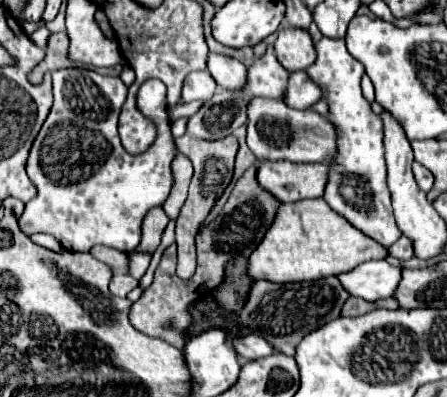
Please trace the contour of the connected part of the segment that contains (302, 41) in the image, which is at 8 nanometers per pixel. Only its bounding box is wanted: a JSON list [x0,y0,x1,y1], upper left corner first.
[274,29,314,73]

